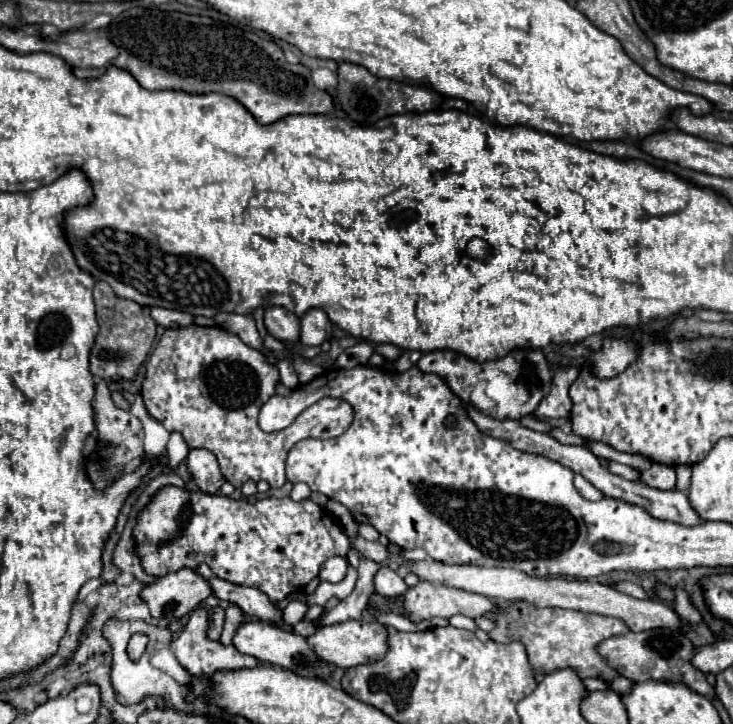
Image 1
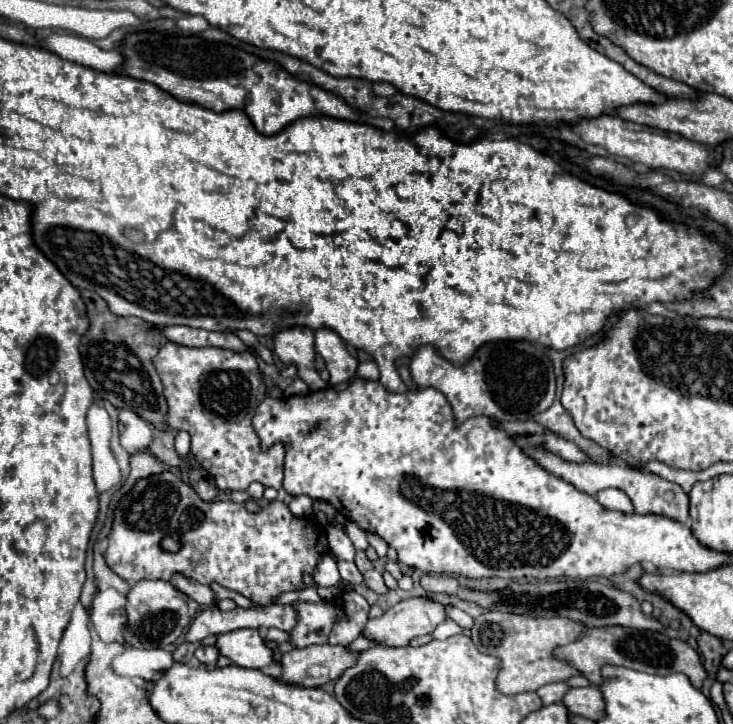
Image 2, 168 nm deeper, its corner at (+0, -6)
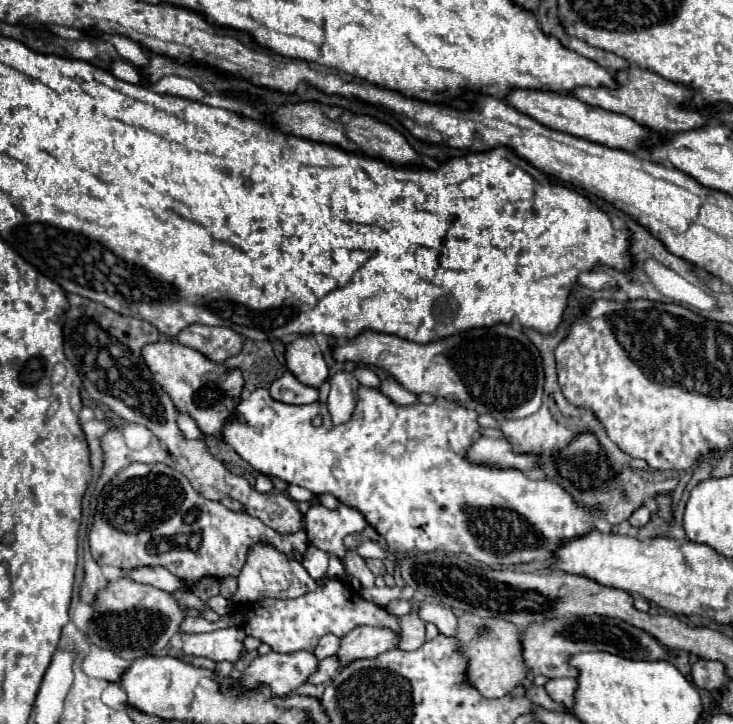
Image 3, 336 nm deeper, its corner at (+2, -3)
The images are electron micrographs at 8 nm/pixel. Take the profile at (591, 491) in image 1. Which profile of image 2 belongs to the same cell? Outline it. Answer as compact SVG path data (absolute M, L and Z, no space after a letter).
M618 488L600 490L600 492L596 494L596 498L598 498L598 502L600 502L604 508L608 508L608 510L618 510L618 512L622 512L622 514L634 514L634 506L632 506L630 498L628 498L622 490L618 490Z

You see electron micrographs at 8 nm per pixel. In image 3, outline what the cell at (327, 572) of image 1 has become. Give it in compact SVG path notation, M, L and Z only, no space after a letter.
M308 545L306 553L302 555L302 567L310 573L312 579L322 579L328 571L328 553L320 551L314 545Z

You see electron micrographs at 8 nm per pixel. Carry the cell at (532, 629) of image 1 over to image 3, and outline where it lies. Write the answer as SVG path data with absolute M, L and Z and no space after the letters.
M472 613L458 617L456 637L468 655L468 681L484 697L504 697L530 677L528 671L524 671L524 659L520 659L520 631L522 629L518 629L514 623L508 623L506 619L484 619Z

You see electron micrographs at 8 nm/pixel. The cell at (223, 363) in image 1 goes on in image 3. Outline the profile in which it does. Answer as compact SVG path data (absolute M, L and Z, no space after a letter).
M158 341L142 349L144 361L150 367L154 379L172 397L176 411L190 415L200 427L204 437L222 439L222 429L236 413L236 403L242 399L244 377L240 369L230 369L224 363L216 363L200 355L196 349L180 345L178 341Z

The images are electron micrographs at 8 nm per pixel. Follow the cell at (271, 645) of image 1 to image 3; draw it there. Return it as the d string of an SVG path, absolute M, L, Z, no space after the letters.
M228 627L218 629L212 633L202 635L180 635L182 637L182 651L186 655L200 655L212 661L230 661L236 663L246 655L244 651L244 629L242 627Z

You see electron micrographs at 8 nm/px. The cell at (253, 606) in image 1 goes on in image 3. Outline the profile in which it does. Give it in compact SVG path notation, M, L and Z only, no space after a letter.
M140 567L140 569L128 571L126 575L138 583L148 583L148 585L168 591L168 593L178 593L184 587L184 581L178 579L176 575L172 575L166 567Z

